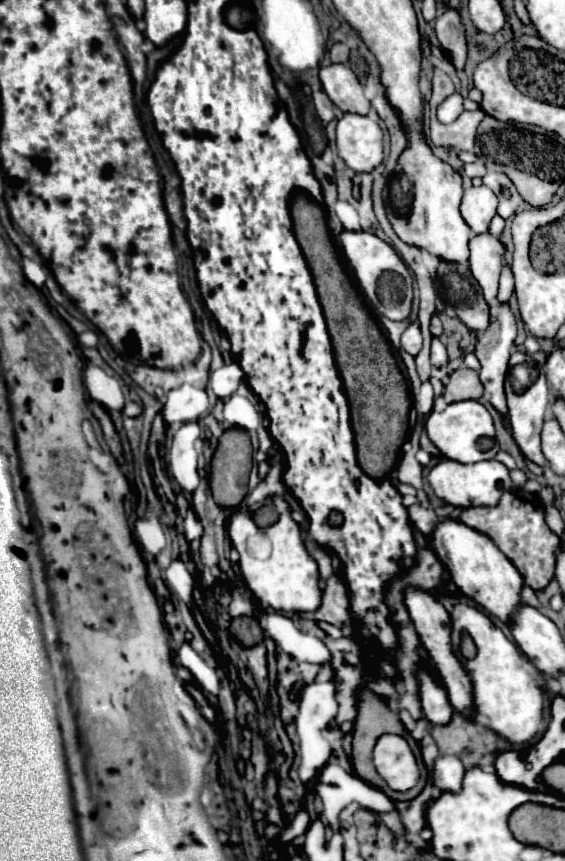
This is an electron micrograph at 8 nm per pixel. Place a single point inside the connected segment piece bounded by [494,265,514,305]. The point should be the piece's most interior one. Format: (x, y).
(506, 282)

